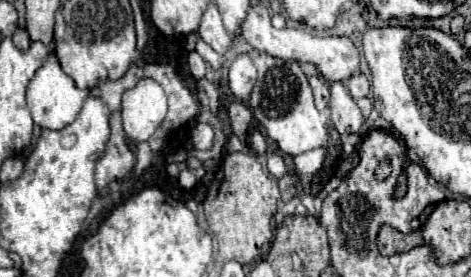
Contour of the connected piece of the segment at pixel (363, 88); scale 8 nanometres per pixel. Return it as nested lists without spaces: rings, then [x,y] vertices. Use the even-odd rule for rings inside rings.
[[[362,72],[350,76],[350,78],[346,80],[346,86],[348,86],[348,90],[350,90],[350,94],[352,94],[354,100],[370,94],[370,80],[368,80],[368,76],[362,74]]]

